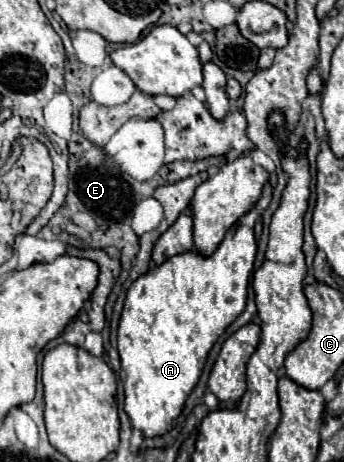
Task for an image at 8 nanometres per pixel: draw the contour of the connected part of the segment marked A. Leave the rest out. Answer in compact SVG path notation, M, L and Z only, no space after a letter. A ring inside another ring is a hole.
M265 184L259 202L245 212L237 224L233 224L217 250L209 256L187 250L177 256L167 258L163 264L155 266L147 274L139 276L133 286L127 290L127 298L121 312L117 344L121 356L121 370L125 372L125 412L131 420L133 428L139 428L143 436L159 436L165 434L175 418L181 412L181 406L193 386L197 384L201 370L205 366L207 354L213 348L215 340L225 332L225 328L243 312L247 302L247 286L253 272L253 262L257 254L255 242L255 220L271 202L271 186Z

